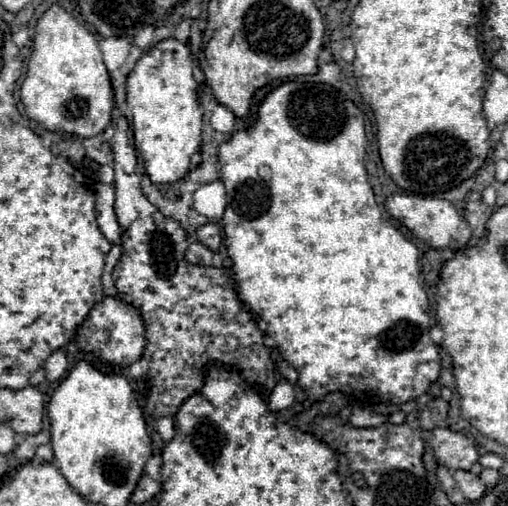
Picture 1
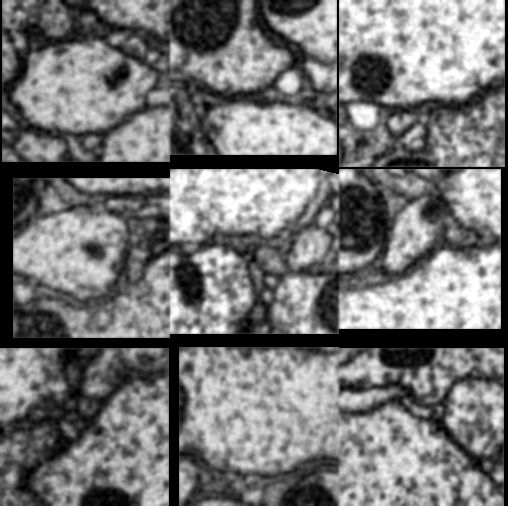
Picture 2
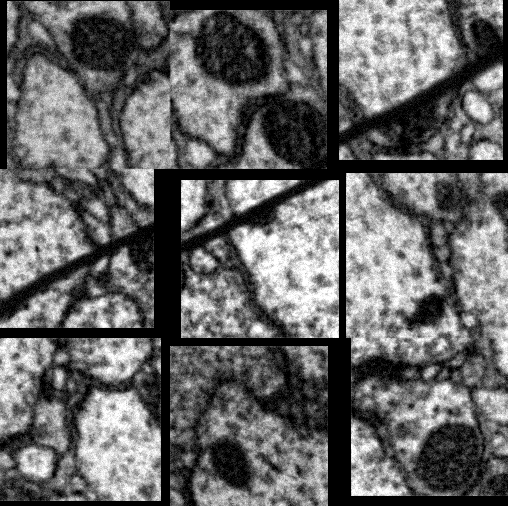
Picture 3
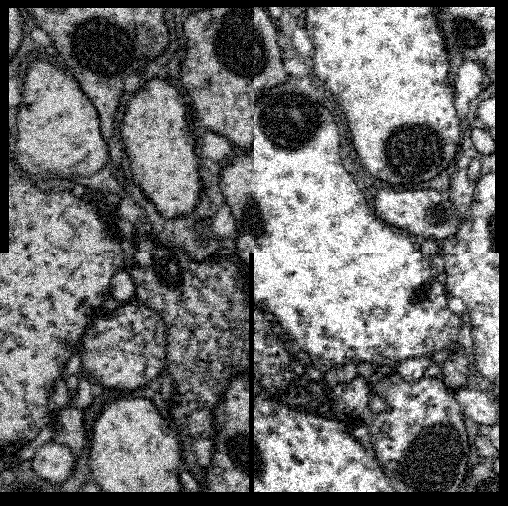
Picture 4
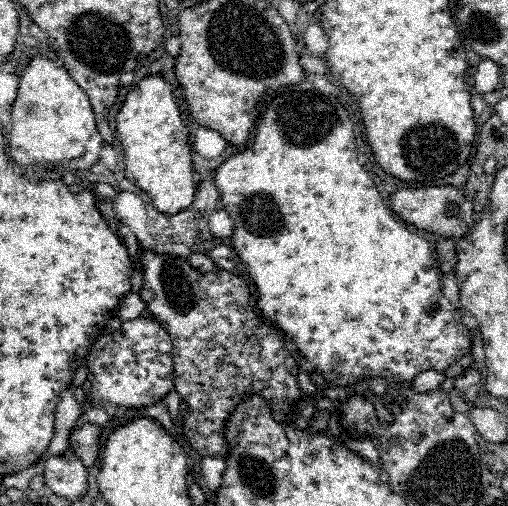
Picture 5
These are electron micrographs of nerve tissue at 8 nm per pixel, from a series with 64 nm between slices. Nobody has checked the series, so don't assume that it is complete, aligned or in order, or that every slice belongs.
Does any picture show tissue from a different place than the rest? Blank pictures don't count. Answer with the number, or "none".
none

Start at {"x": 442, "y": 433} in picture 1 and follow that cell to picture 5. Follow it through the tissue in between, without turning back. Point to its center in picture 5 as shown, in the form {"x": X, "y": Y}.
{"x": 492, "y": 424}

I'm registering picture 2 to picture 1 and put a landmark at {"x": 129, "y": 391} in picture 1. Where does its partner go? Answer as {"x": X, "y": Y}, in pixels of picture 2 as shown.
{"x": 35, "y": 51}

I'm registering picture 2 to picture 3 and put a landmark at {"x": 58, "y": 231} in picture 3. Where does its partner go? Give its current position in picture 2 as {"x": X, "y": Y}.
{"x": 341, "y": 435}

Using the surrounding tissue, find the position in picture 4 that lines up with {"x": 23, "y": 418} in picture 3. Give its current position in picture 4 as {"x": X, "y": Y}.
{"x": 33, "y": 421}

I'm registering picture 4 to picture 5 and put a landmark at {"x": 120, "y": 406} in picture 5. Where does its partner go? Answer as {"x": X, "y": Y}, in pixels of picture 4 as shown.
{"x": 114, "y": 392}

